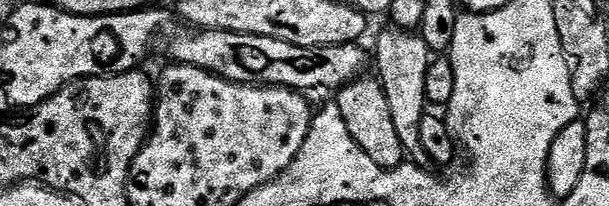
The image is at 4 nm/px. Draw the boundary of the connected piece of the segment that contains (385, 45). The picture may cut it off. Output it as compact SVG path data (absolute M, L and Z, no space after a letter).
M399 28L387 29L381 32L380 39L376 42L374 70L377 70L375 73L380 87L386 92L386 100L390 103L390 117L394 119L394 128L398 131L398 140L402 140L405 155L415 165L424 168L430 162L426 148L422 148L422 120L429 105L426 96L426 72L430 51L419 33Z

